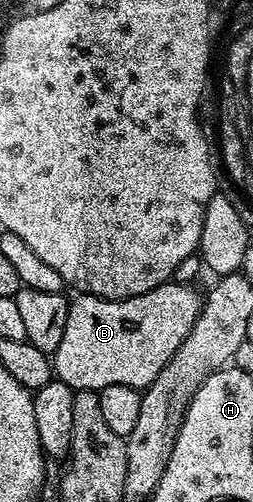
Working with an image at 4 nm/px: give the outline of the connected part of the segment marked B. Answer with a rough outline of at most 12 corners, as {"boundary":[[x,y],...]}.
{"boundary":[[175,280],[77,293],[54,374],[73,391],[146,388],[200,315]]}

